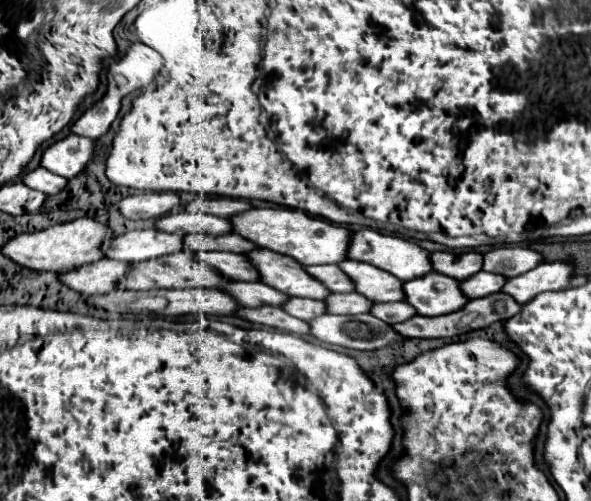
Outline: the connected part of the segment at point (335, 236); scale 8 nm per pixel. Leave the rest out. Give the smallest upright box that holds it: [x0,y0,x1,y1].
[230,209,348,265]

